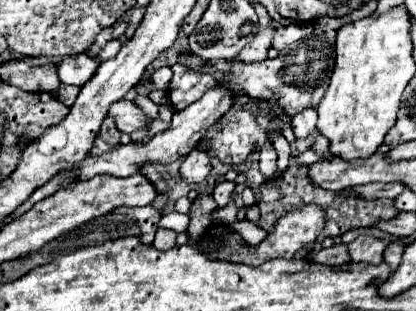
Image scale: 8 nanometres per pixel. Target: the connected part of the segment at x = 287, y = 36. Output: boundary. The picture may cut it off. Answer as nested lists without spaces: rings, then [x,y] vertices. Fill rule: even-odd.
[[[291,23],[291,25],[287,25],[287,27],[277,27],[271,47],[281,51],[281,49],[289,47],[291,43],[295,43],[295,41],[299,41],[299,39],[311,35],[311,33],[313,33],[313,25]]]

